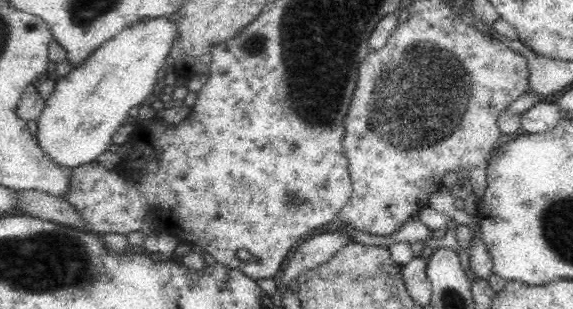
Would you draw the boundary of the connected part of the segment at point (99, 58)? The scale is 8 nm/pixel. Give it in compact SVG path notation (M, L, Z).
M169 16L148 18L145 22L125 27L112 39L102 43L98 50L80 67L72 69L54 86L52 95L45 101L45 108L38 117L36 140L42 151L59 166L72 169L92 163L112 145L112 135L126 123L128 112L143 104L156 81L169 73L170 53L178 35L178 28Z

